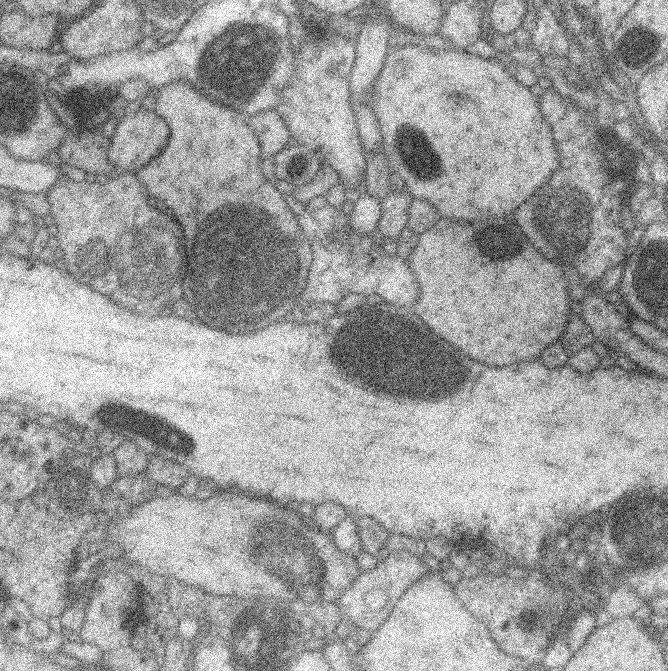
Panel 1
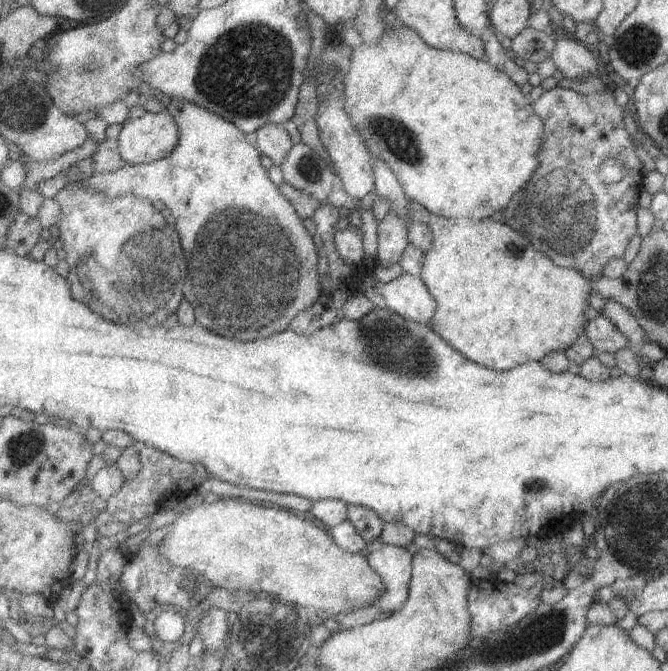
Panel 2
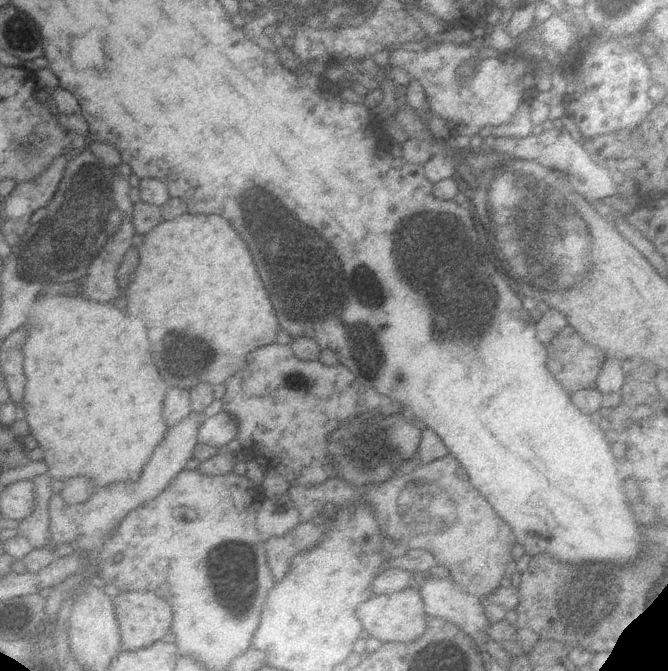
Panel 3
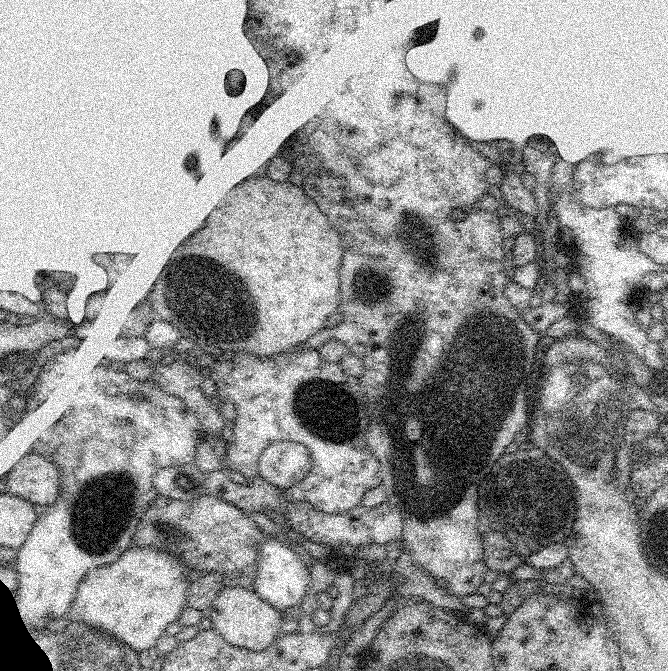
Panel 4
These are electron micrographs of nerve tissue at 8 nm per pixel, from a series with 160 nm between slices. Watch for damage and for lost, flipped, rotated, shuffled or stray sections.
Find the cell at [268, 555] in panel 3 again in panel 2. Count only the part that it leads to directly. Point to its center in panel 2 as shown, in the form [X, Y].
[273, 140]

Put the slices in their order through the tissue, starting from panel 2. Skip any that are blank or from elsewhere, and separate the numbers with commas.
2, 1, 3, 4

